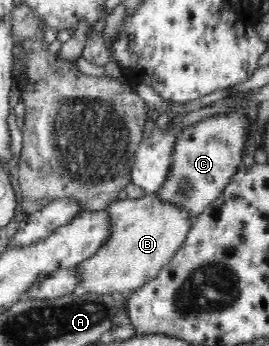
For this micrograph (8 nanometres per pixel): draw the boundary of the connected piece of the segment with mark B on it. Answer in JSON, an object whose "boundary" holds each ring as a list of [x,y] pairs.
{"boundary":[[[157,192],[135,199],[124,196],[112,202],[109,211],[114,219],[113,235],[95,257],[75,267],[83,276],[77,292],[119,293],[143,287],[179,251],[196,219],[187,206],[161,198]]]}

